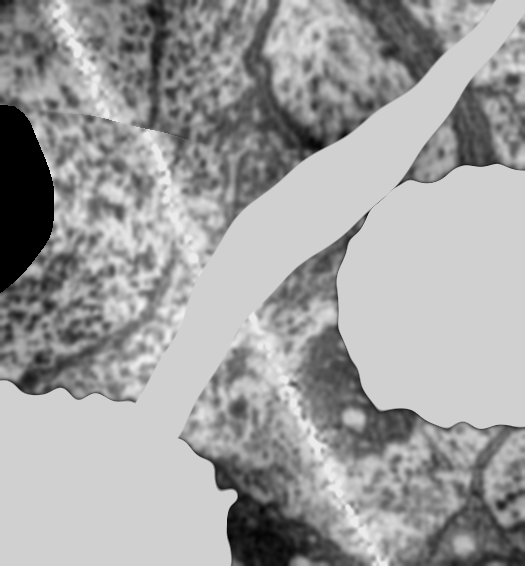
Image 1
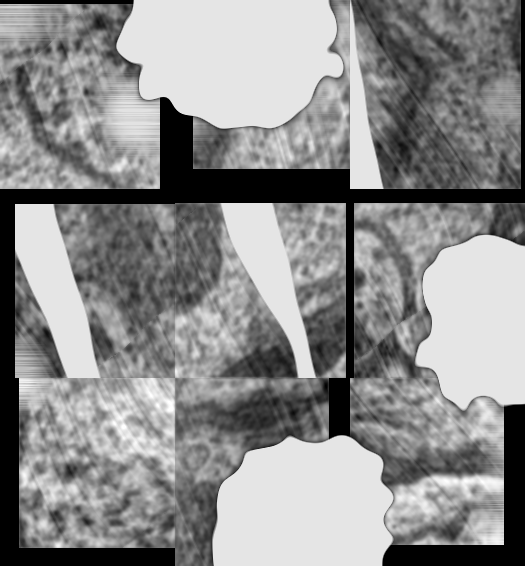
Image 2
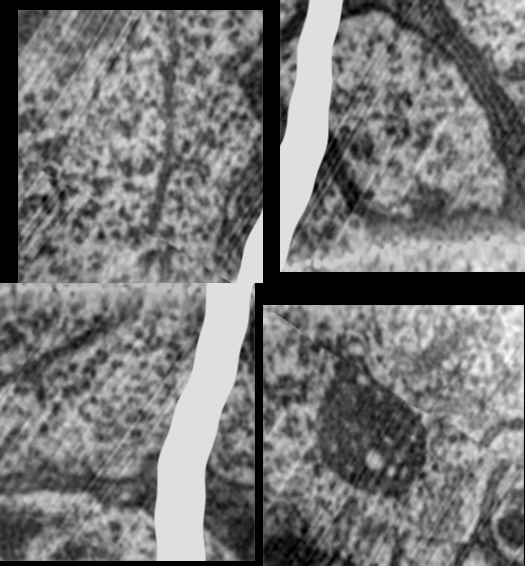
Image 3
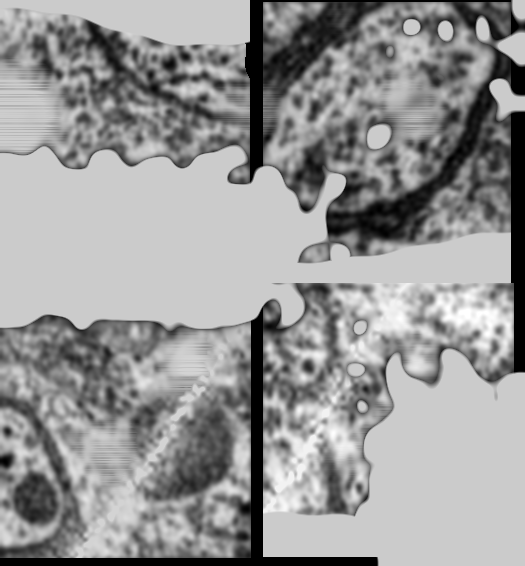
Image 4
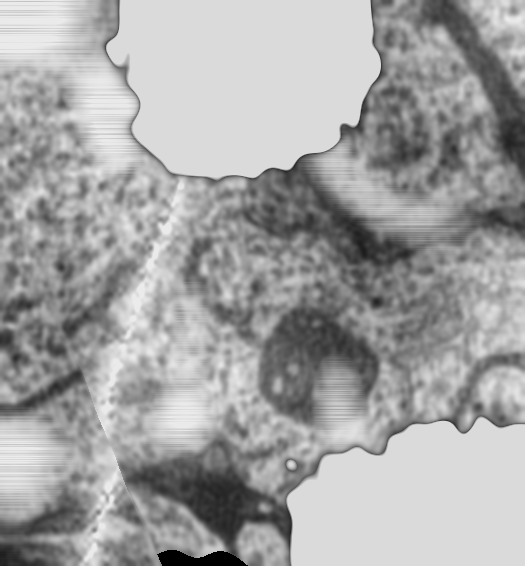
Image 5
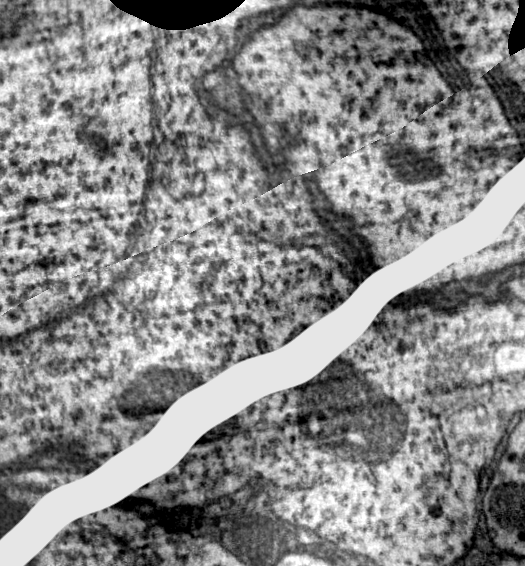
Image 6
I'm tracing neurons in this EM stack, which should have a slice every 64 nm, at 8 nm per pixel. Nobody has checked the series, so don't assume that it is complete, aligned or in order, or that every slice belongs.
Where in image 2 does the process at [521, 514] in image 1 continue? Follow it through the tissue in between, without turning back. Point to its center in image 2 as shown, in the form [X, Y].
[358, 270]

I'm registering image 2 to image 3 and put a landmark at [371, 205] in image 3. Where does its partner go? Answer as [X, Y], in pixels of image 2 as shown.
[320, 395]

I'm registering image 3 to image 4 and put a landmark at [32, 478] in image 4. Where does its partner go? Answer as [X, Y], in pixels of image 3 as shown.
[519, 509]

